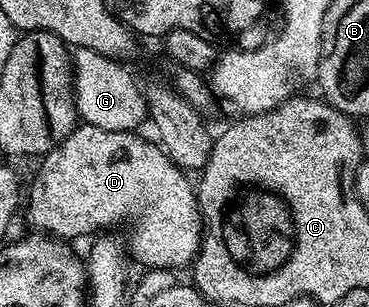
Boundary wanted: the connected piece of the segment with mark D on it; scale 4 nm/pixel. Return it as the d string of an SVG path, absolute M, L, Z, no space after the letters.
M81 123L73 128L69 134L57 148L52 148L49 152L45 152L39 161L40 169L36 172L36 177L32 180L32 189L26 192L26 208L28 204L28 212L26 211L26 220L29 225L32 224L33 229L39 230L41 233L55 236L65 242L75 241L75 236L84 236L87 232L92 232L95 228L104 228L100 230L108 230L111 224L128 223L128 240L126 239L126 248L130 253L131 259L137 260L140 264L145 264L148 268L180 268L191 265L196 258L196 252L200 248L200 237L202 235L202 221L200 218L200 203L196 201L196 189L193 181L186 175L183 168L180 168L164 153L159 143L143 140L140 134L136 132L115 132L114 130L98 130L98 126L90 126Z

